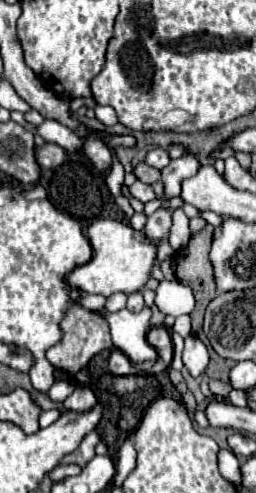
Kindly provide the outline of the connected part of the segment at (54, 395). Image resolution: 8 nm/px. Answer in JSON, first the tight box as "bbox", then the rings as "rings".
{"bbox":[48,381,74,403],"rings":[[[56,381],[56,383],[48,389],[48,395],[50,395],[52,401],[62,403],[72,391],[74,391],[74,385],[72,385],[70,381]]]}

